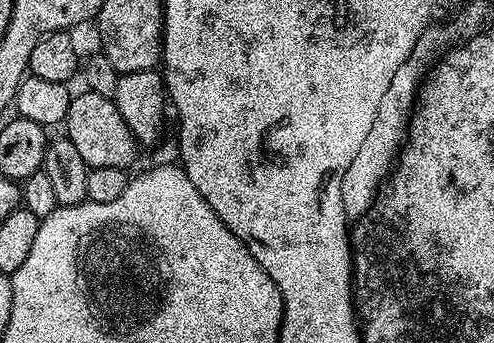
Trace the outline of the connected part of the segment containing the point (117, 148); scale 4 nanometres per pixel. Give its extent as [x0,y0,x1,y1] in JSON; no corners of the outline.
[63,90,139,169]

